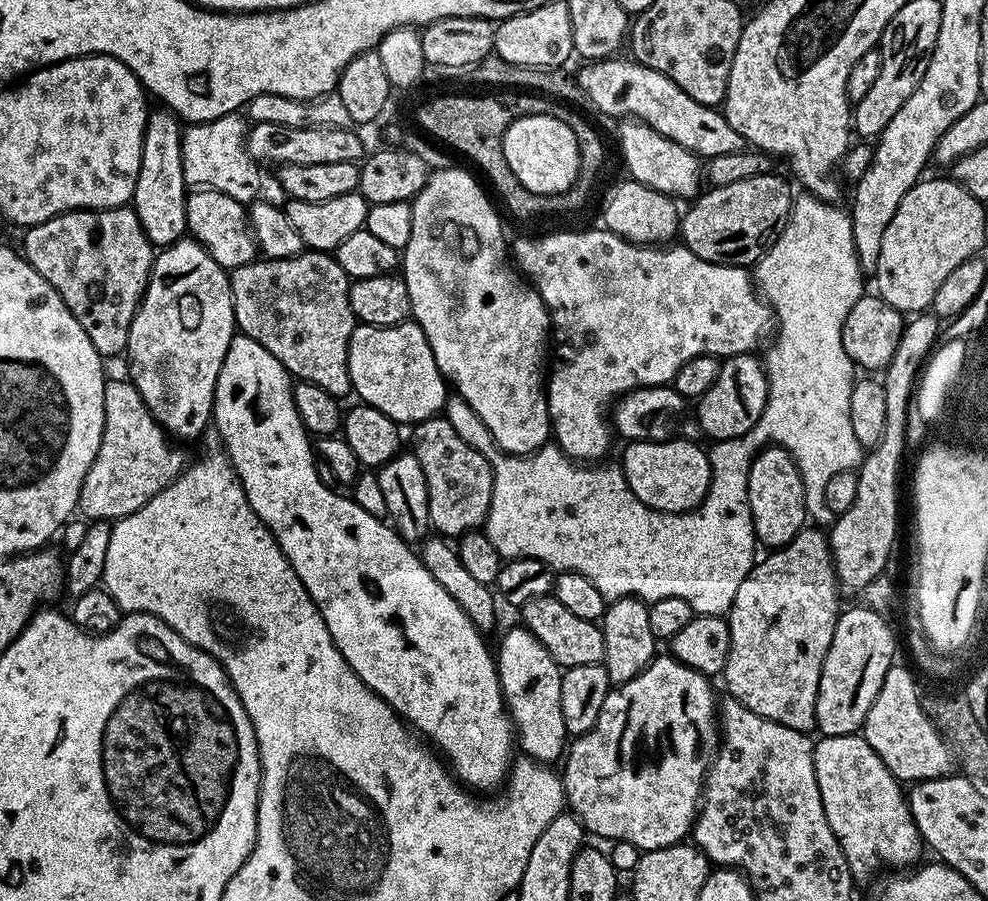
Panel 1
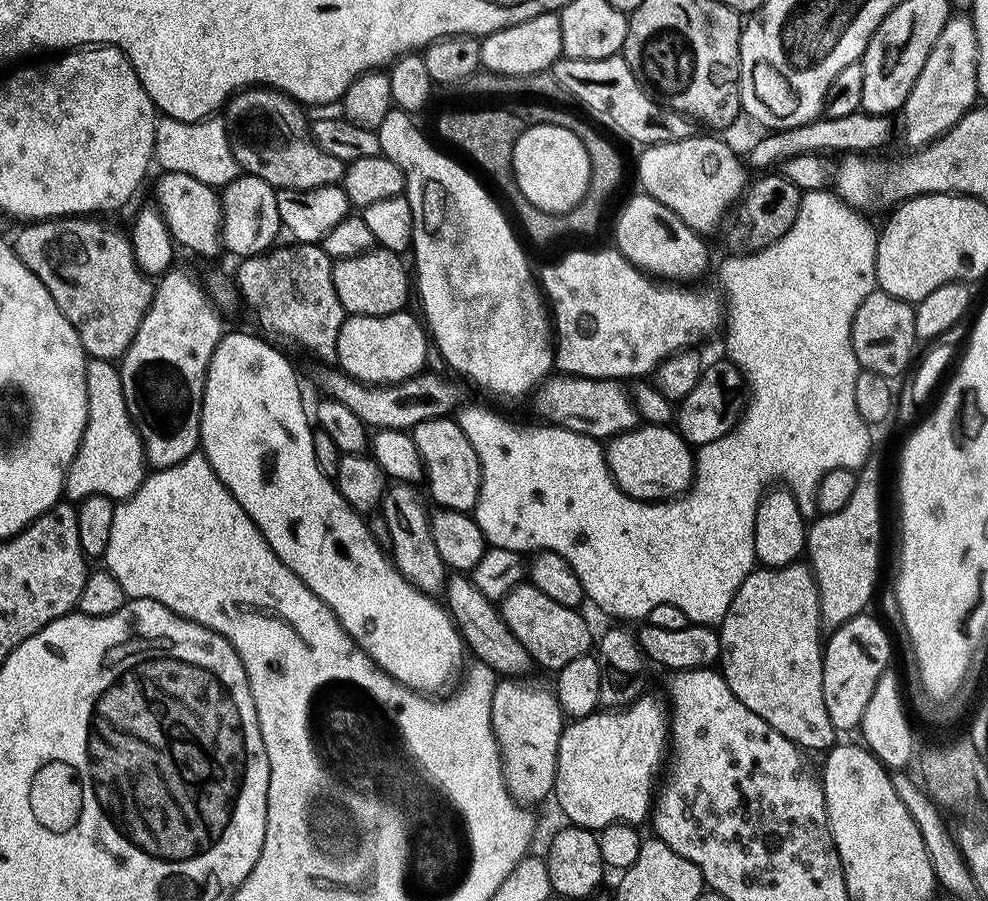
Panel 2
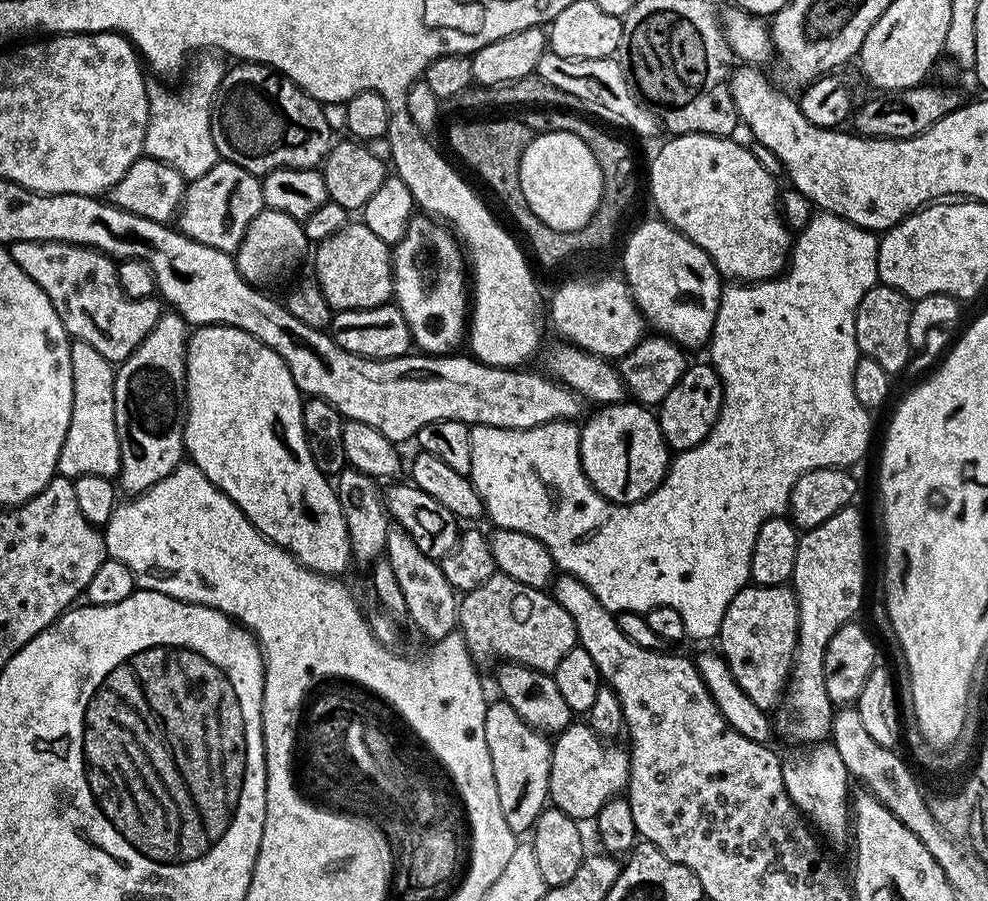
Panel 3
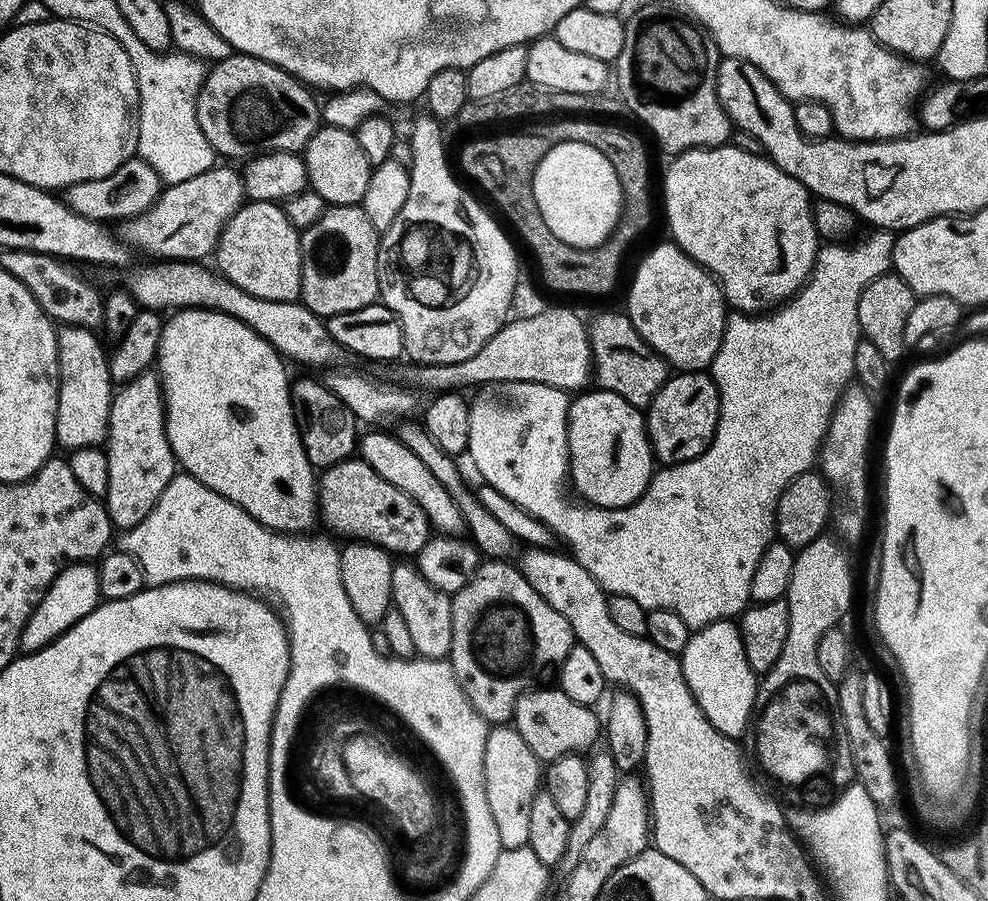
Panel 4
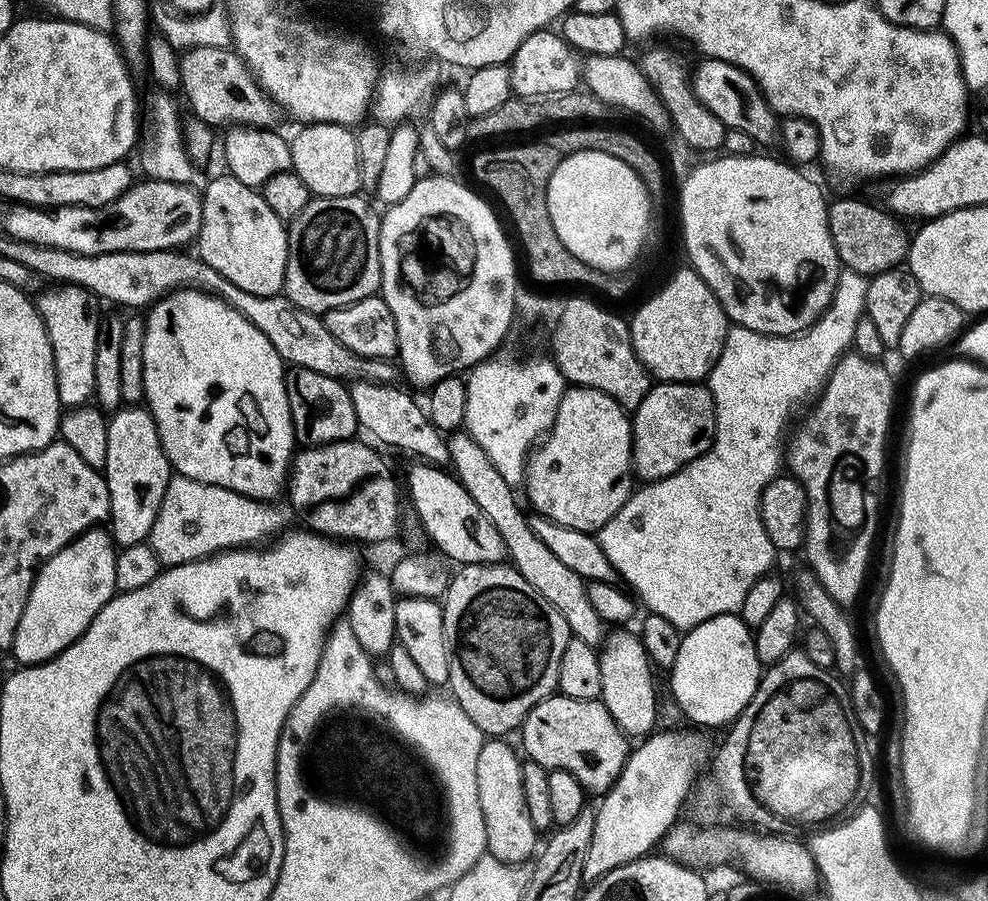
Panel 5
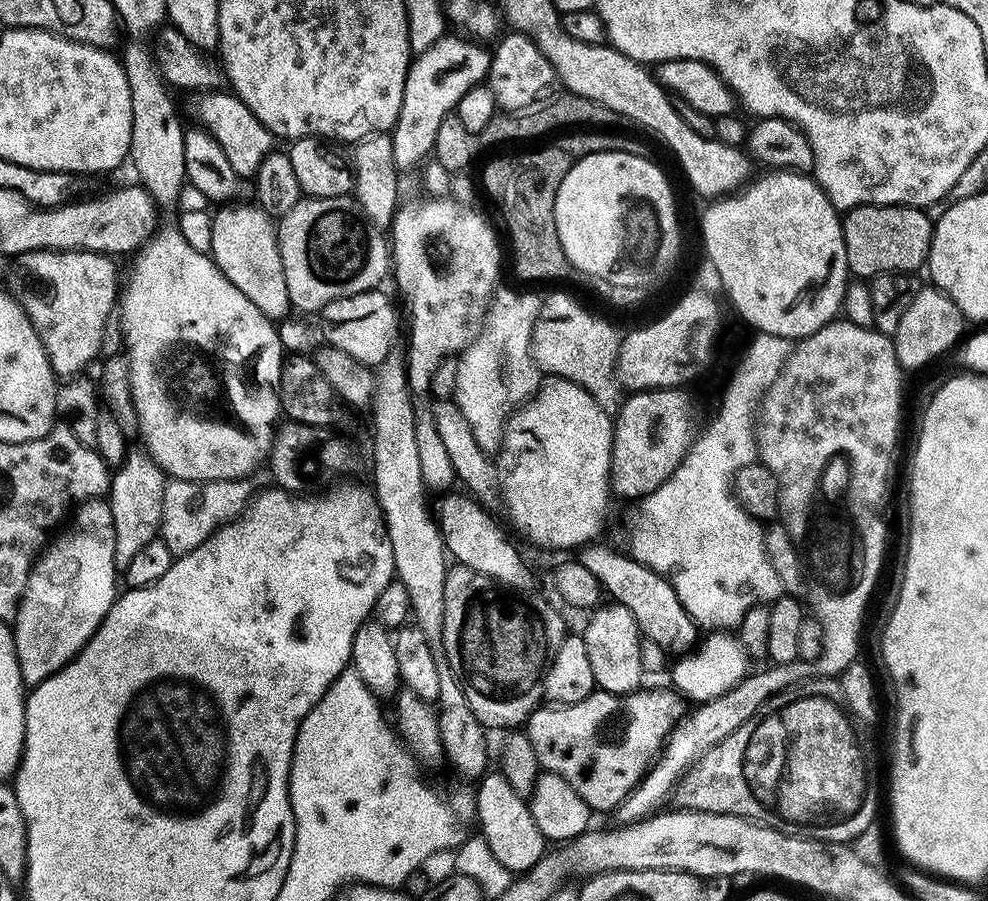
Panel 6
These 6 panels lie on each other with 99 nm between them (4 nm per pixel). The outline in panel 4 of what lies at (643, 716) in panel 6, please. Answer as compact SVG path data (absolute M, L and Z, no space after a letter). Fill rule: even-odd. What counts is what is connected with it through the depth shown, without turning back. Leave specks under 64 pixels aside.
M540 686L535 690L524 692L518 698L514 713L514 726L522 734L526 746L534 750L541 762L551 762L573 754L584 754L588 747L600 740L602 720L592 713L593 709L586 704L579 704L556 686ZM552 687L552 688L548 688ZM585 751L585 752L584 752Z

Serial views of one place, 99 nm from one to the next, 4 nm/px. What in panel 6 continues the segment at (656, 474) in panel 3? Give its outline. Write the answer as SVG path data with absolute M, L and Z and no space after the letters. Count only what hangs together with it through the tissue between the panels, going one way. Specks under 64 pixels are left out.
M548 378L541 383L537 393L531 400L520 405L511 416L504 429L504 438L498 449L498 459L495 461L498 473L498 492L502 497L502 504L508 507L508 516L516 523L516 528L528 540L541 544L544 548L576 548L595 541L596 536L604 528L608 520L608 503L614 500L612 486L612 431L614 420L609 413L597 402L591 394L580 384L559 378Z

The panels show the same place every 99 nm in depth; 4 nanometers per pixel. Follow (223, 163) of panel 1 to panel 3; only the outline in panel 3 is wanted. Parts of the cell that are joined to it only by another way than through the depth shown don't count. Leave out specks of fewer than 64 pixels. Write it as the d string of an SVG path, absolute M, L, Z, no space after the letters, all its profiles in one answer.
M208 50L201 51L191 61L192 69L191 64L187 69L188 92L152 90L148 93L148 125L144 152L150 158L178 170L178 174L188 182L202 178L202 174L215 166L218 159L212 133L212 117L216 91L220 88L226 71L226 64L223 62L225 63L219 55Z

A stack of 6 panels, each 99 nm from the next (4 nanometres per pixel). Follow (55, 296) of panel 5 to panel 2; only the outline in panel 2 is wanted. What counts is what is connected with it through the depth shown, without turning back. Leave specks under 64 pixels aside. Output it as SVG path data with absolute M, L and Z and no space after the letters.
M89 359L86 366L86 402L86 430L64 479L64 496L72 502L85 500L87 496L105 496L113 502L128 500L145 480L146 461L144 444L126 410L120 369L113 361Z

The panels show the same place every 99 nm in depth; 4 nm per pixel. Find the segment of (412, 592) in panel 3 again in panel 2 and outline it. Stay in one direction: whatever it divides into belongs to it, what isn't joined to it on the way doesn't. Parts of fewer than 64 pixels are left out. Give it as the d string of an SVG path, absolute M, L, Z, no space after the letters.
M392 482L384 489L382 515L386 527L390 529L392 551L390 559L419 592L429 594L443 593L445 583L450 575L449 569L438 554L438 546L434 546L434 538L428 525L429 509L424 509L417 489L410 484Z

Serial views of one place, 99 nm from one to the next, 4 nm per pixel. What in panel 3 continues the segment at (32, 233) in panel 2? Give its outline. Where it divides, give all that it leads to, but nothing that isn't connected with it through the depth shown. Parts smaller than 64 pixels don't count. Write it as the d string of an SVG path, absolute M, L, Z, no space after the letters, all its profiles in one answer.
M18 242L10 251L13 262L52 300L69 337L81 340L113 366L130 358L160 320L161 301L128 297L119 282L117 261L103 252L64 242Z

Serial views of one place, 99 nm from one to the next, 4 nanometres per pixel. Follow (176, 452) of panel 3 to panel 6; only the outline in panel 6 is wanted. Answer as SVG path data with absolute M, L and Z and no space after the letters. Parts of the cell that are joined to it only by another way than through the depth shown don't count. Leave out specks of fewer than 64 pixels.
M129 451L123 464L115 469L110 489L110 503L114 514L114 558L117 569L125 570L137 553L158 536L162 525L164 485L166 473L147 451Z

